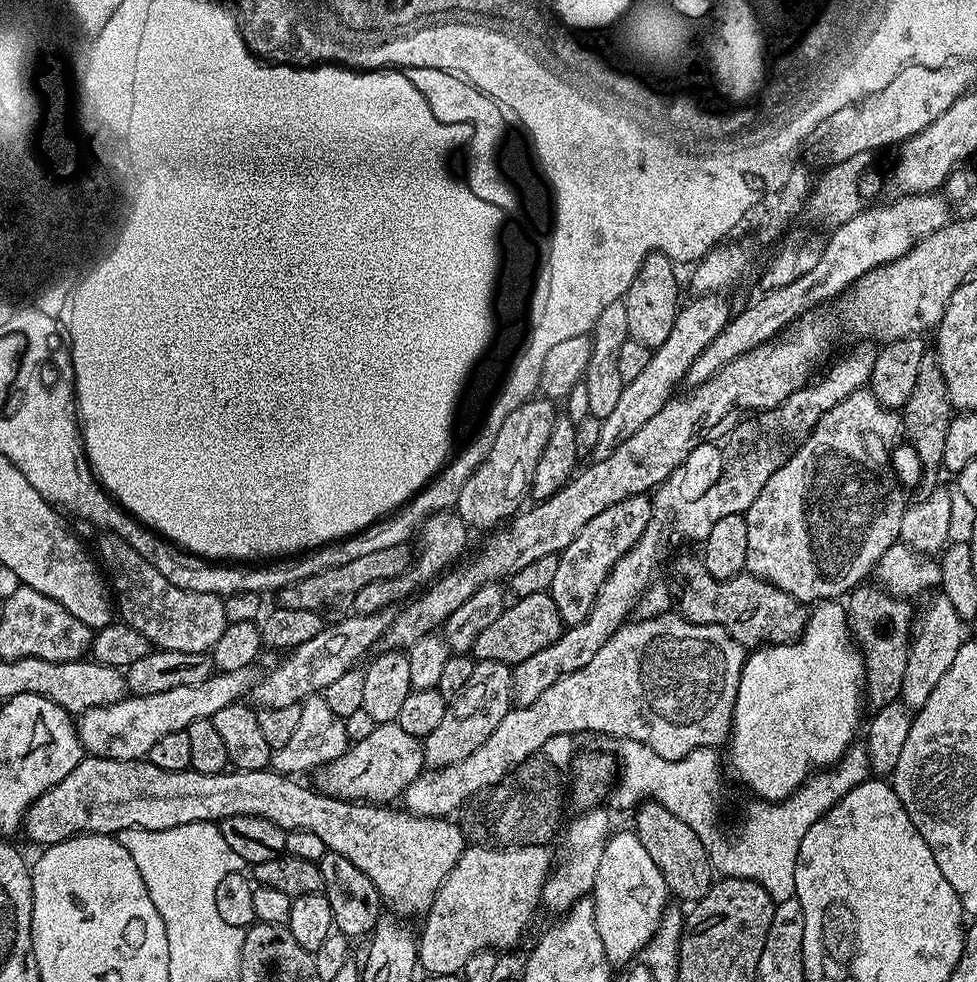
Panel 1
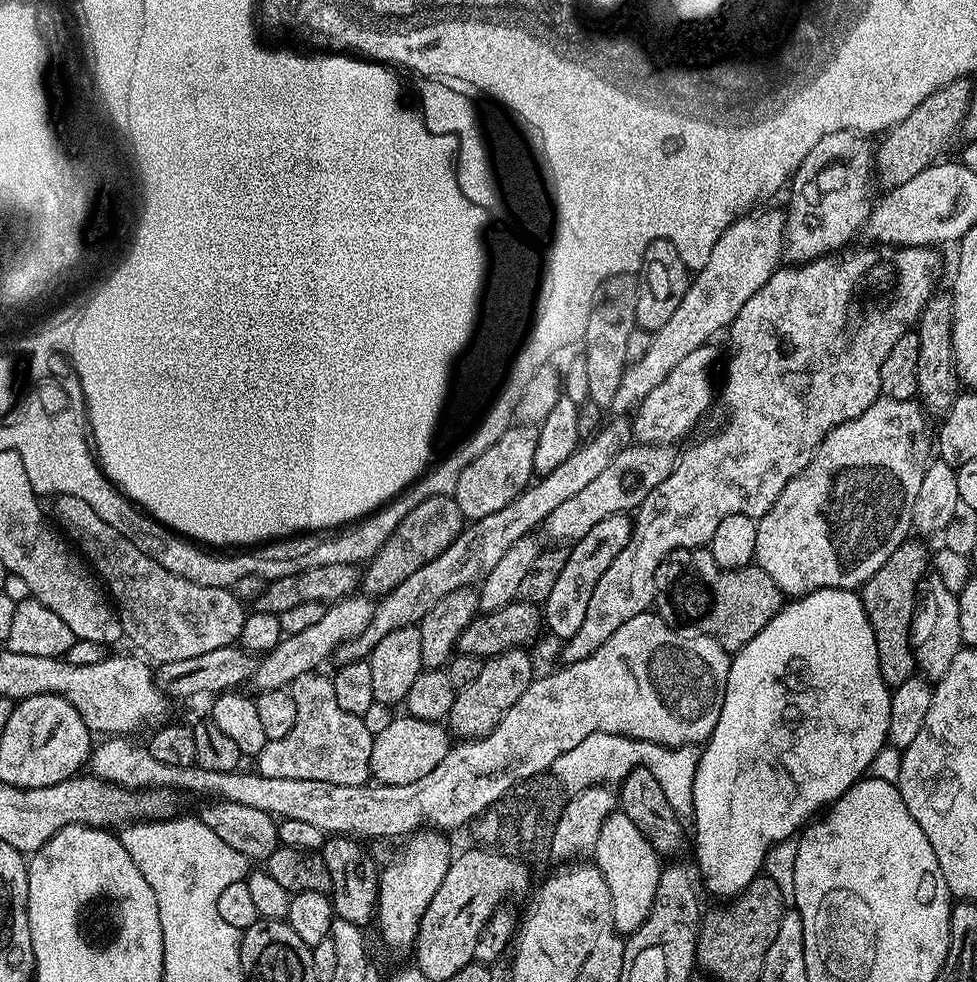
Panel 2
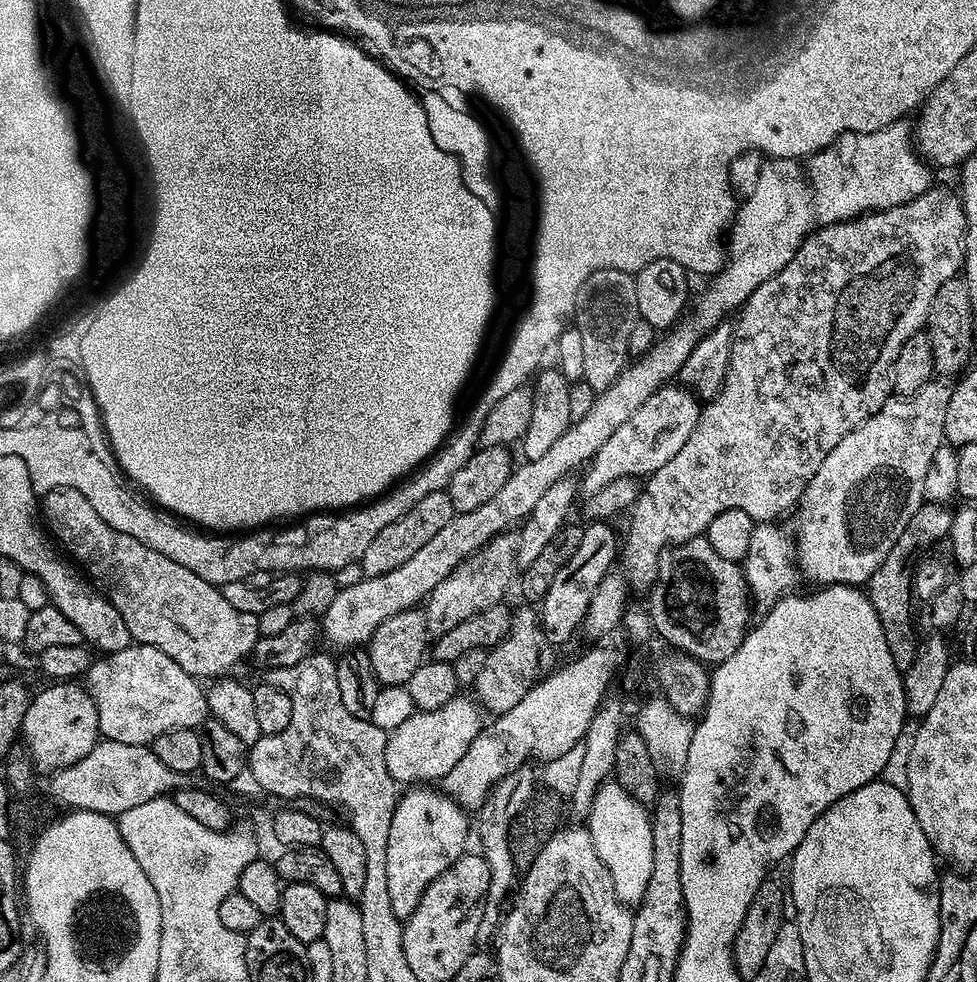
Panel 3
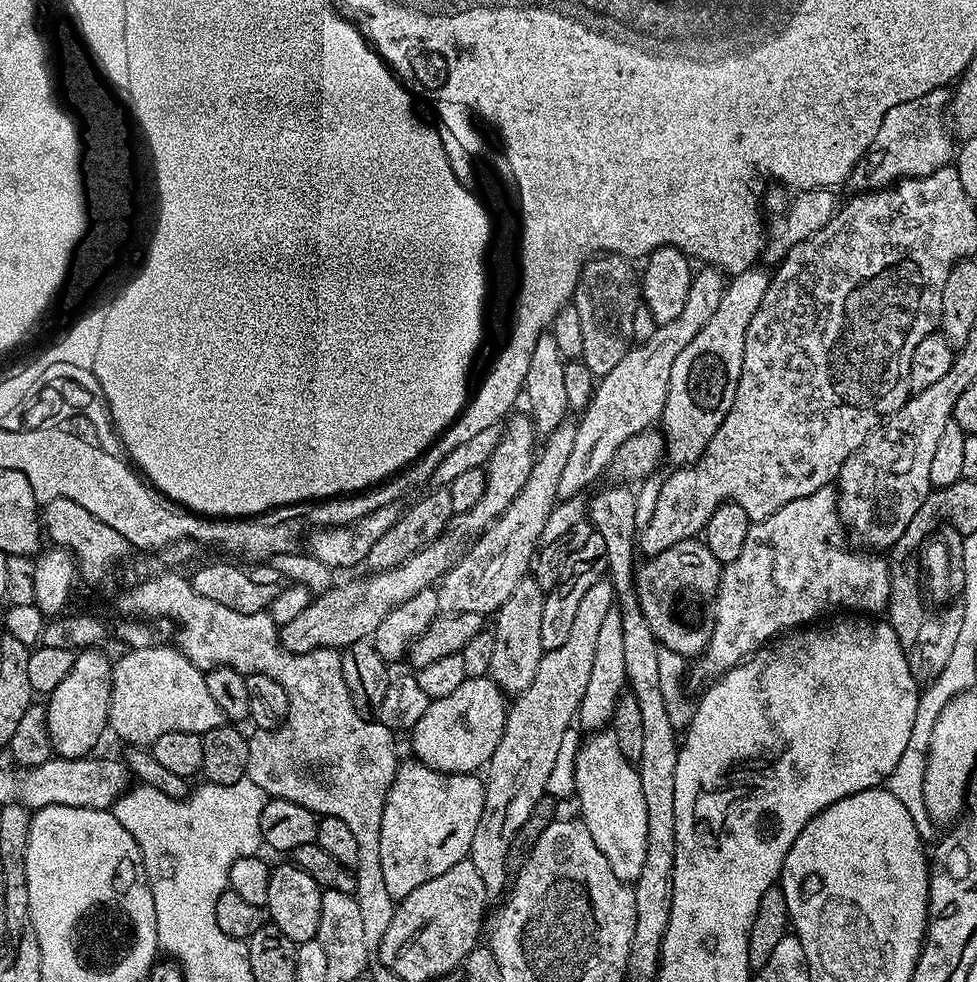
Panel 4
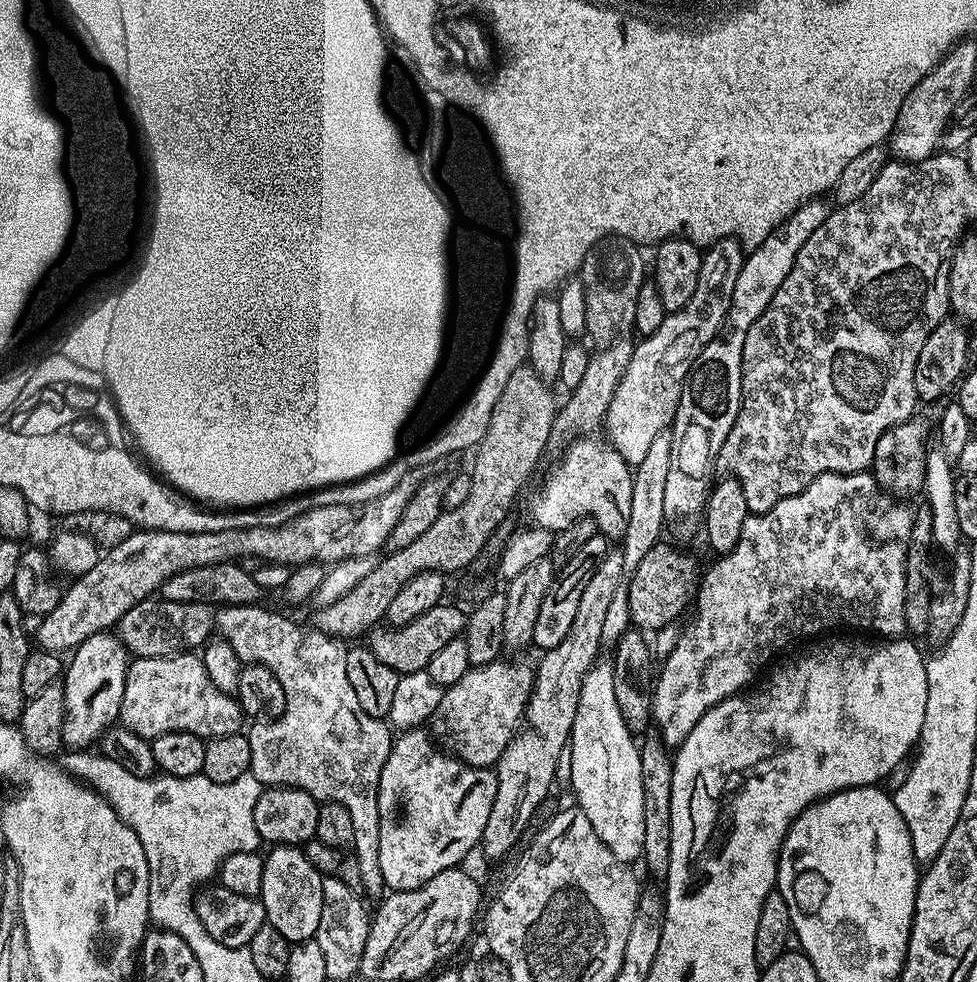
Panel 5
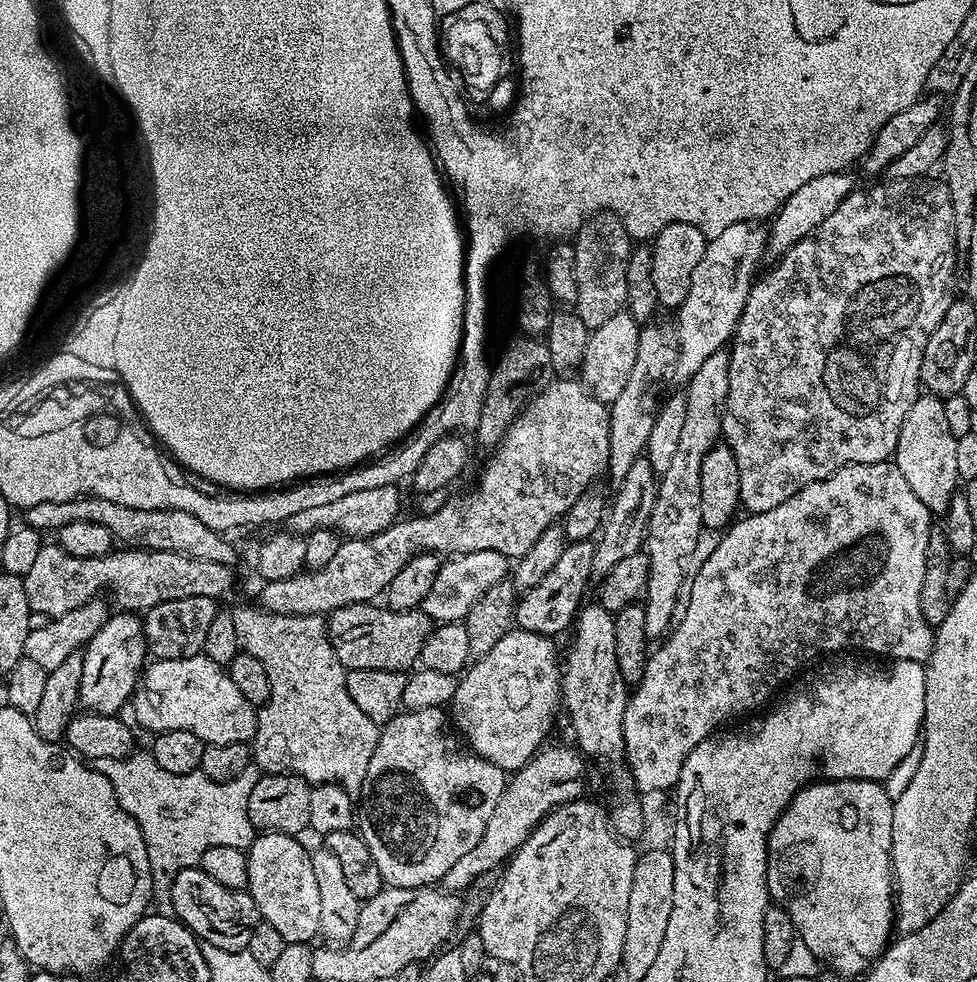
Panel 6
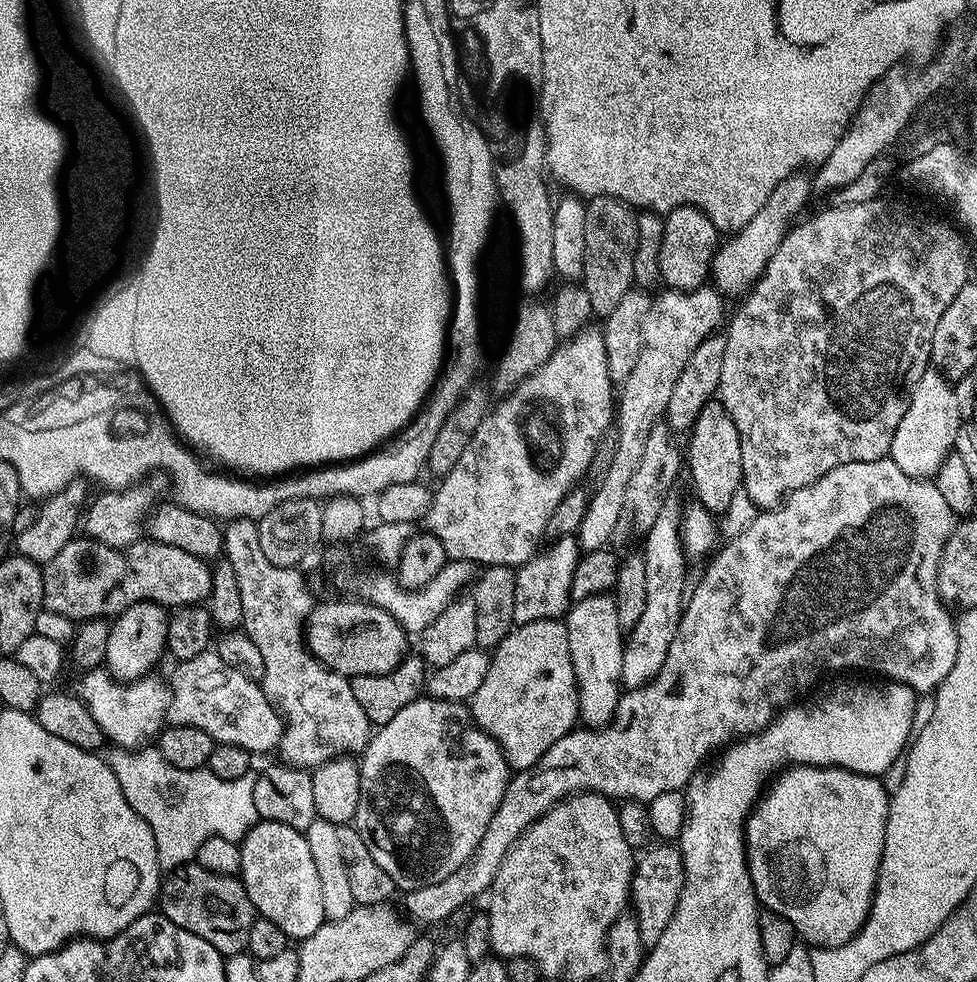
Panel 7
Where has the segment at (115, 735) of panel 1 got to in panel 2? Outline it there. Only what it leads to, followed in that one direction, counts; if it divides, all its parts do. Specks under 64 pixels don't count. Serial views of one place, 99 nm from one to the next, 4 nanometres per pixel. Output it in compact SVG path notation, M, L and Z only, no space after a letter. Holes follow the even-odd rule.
M353 594L344 600L327 605L317 625L307 627L306 630L293 636L285 635L280 644L274 646L274 650L265 652L259 657L256 669L252 672L251 687L254 686L256 692L288 688L302 674L317 671L321 667L319 664L327 656L331 657L341 644L354 639L366 630L366 626L370 626L373 611L373 601L363 594Z

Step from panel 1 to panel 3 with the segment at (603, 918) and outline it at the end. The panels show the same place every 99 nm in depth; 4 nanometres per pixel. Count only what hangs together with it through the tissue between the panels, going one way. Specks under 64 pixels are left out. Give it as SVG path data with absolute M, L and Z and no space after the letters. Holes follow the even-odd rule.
M609 782L603 784L596 792L586 817L586 827L594 842L594 850L598 850L598 858L602 858L606 870L610 870L610 879L614 882L614 894L618 894L623 904L629 906L640 904L646 894L646 885L650 882L650 869L654 866L654 838L649 809L639 804L620 784Z

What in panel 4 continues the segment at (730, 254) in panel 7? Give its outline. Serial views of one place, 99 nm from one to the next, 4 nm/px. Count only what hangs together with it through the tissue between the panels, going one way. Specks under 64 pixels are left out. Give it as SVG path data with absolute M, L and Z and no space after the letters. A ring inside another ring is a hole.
M704 266L693 275L690 294L686 294L686 306L682 306L682 314L668 324L659 325L656 333L645 344L637 343L599 381L596 393L584 412L584 417L578 420L574 450L562 470L562 478L558 480L558 497L560 500L571 500L580 492L600 471L611 465L616 451L630 438L640 432L647 432L652 424L664 415L668 387L670 386L670 370L674 366L674 358L694 342L694 338L710 322L714 310L718 310L718 302L722 302L722 294L726 287L726 276L715 266Z

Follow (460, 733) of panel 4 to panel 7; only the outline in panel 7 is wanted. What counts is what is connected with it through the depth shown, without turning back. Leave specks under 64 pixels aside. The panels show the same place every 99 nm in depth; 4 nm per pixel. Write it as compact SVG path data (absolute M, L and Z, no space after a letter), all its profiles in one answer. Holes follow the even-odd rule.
M539 620L526 622L513 627L511 632L502 638L502 642L491 653L486 678L482 686L472 695L470 701L472 721L490 738L498 742L508 760L509 769L519 770L534 766L558 738L573 731L578 724L578 694L574 666L570 662L570 642L568 641L567 623L560 620Z

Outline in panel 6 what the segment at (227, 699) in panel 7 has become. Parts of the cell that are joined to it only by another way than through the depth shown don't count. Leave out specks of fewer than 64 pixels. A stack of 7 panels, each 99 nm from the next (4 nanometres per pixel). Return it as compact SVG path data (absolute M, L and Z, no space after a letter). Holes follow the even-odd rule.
M203 654L176 661L153 659L132 693L131 708L136 715L135 723L149 728L152 734L190 730L205 745L248 744L256 736L257 705L246 702L238 686L230 682L227 671Z

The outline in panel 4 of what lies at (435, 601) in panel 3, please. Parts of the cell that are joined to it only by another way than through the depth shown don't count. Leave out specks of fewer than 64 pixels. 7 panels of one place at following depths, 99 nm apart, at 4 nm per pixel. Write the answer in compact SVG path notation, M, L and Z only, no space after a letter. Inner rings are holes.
M565 422L547 435L548 442L545 446L543 443L532 461L526 486L522 486L511 506L471 541L464 555L440 579L436 593L441 613L495 614L502 602L510 598L514 586L518 586L518 582L529 575L538 552L542 526L546 526L546 518L558 503L558 480L562 478L562 470L566 467L570 452L574 450L576 427L575 423Z

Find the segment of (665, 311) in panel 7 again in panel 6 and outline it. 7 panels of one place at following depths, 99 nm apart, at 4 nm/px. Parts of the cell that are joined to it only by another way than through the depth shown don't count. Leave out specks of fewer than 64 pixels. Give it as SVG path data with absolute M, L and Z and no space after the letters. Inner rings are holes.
M644 326L640 329L640 341L638 342L638 358L635 362L635 368L631 371L630 382L626 384L626 390L622 390L622 394L618 396L616 401L610 406L610 454L608 455L608 468L614 478L613 481L619 482L626 477L626 472L634 462L641 458L642 453L647 449L648 439L650 438L650 430L656 421L656 413L658 411L658 400L652 396L648 396L652 384L656 384L664 375L669 375L670 369L676 363L678 355L678 344L674 339L673 333L668 332L664 328L648 328L652 326Z

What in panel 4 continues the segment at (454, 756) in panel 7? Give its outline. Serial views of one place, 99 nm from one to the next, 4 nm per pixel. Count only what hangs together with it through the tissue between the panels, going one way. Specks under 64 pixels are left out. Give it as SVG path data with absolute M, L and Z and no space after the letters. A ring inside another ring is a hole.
M408 758L408 761L401 763L396 770L396 777L386 794L386 806L382 810L382 838L378 842L378 854L382 854L382 875L386 882L386 891L390 893L393 900L399 902L410 894L410 890L418 890L424 882L430 882L430 878L438 878L438 874L446 874L450 866L454 866L459 860L465 859L471 850L471 843L474 837L474 830L477 829L478 818L482 815L485 781L479 775L466 772L439 772L430 766L421 764L415 758Z

